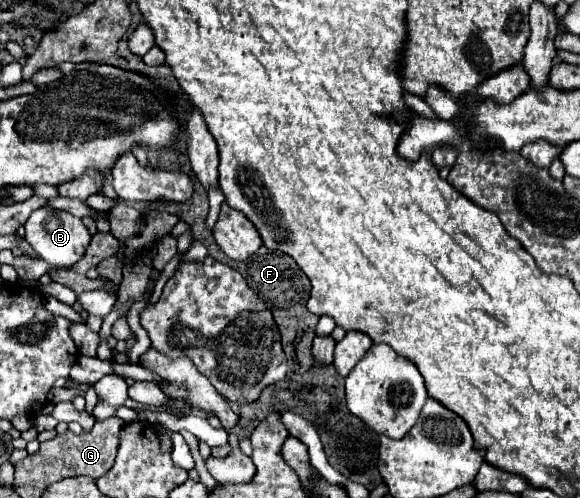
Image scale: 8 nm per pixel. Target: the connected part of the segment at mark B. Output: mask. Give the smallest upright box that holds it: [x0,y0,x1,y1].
[24,208,90,266]

